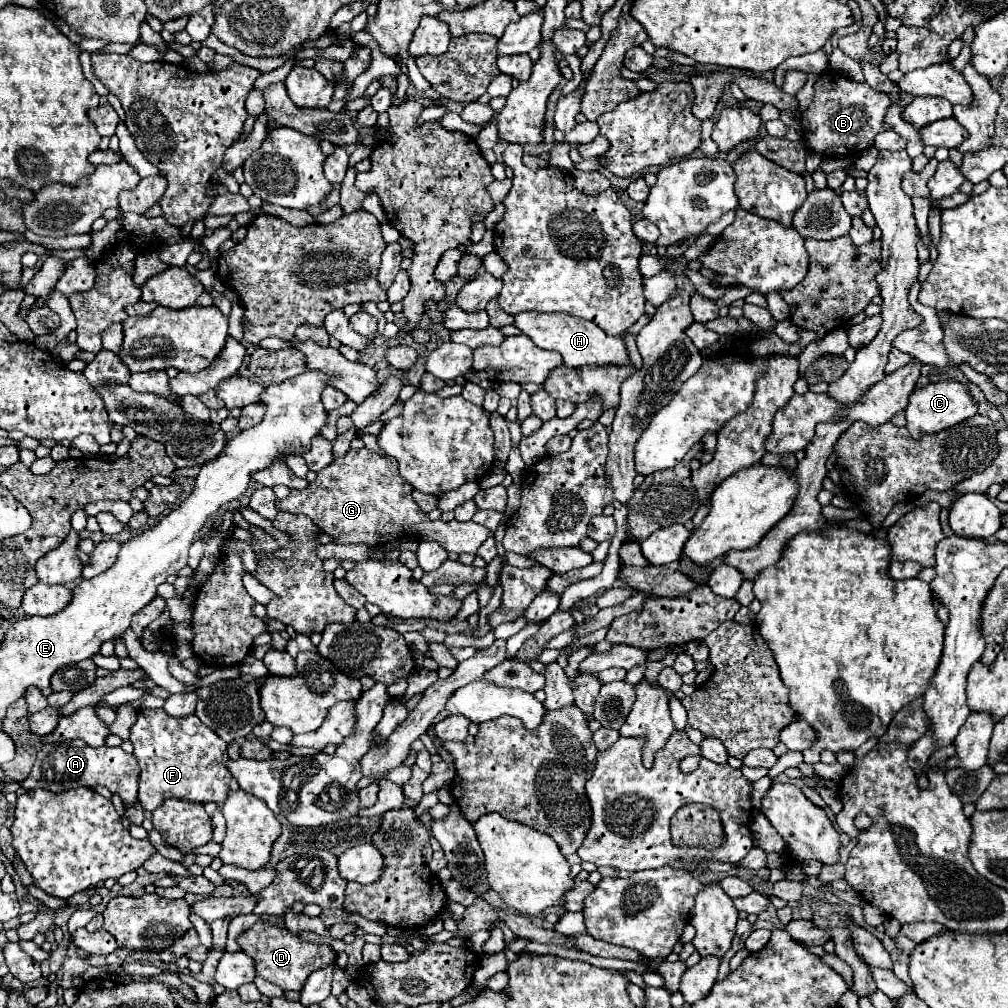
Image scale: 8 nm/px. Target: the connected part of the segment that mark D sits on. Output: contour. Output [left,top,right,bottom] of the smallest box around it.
[238,921,336,991]

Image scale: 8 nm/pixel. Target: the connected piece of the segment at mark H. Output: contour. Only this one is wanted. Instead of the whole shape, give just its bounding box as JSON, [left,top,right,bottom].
[514,311,628,367]

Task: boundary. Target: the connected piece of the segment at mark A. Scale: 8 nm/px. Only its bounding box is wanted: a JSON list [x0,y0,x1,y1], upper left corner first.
[22,739,138,809]

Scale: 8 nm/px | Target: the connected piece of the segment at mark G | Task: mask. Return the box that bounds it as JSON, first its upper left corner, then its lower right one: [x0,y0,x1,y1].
[276,447,492,553]

